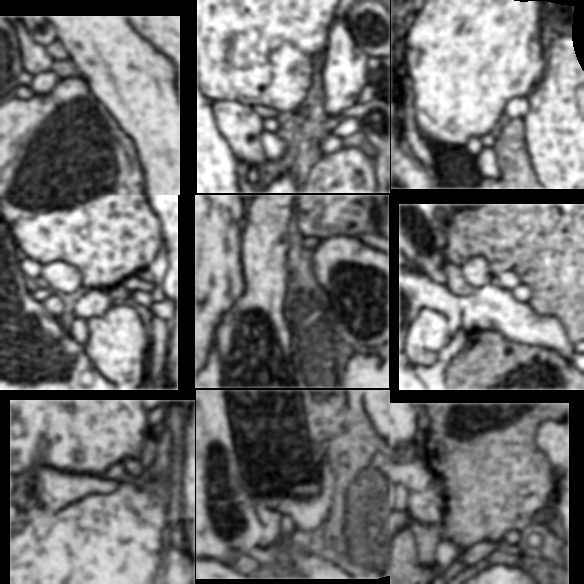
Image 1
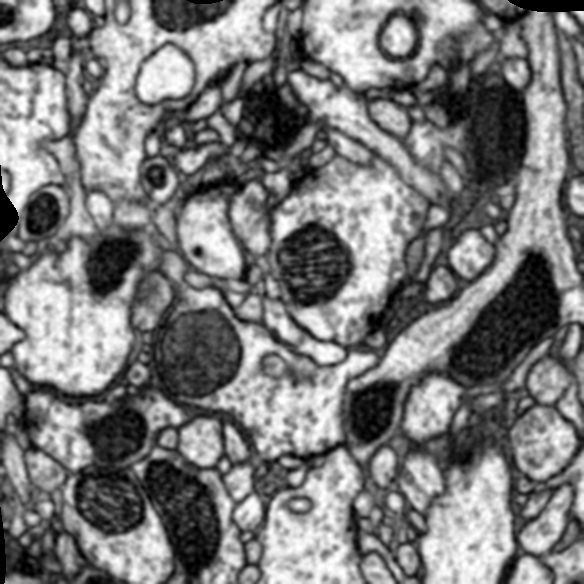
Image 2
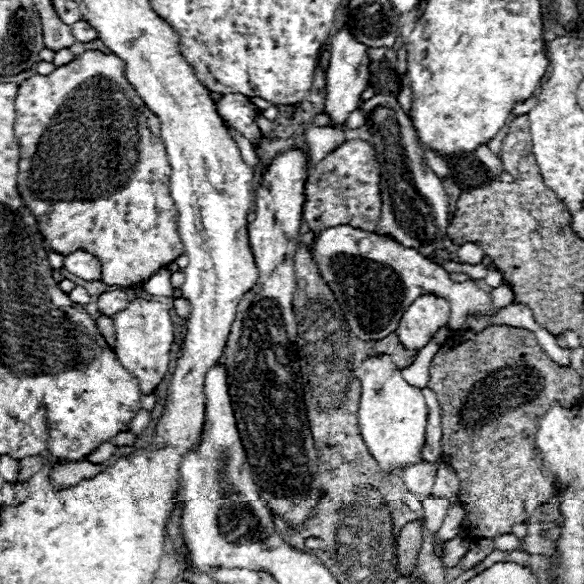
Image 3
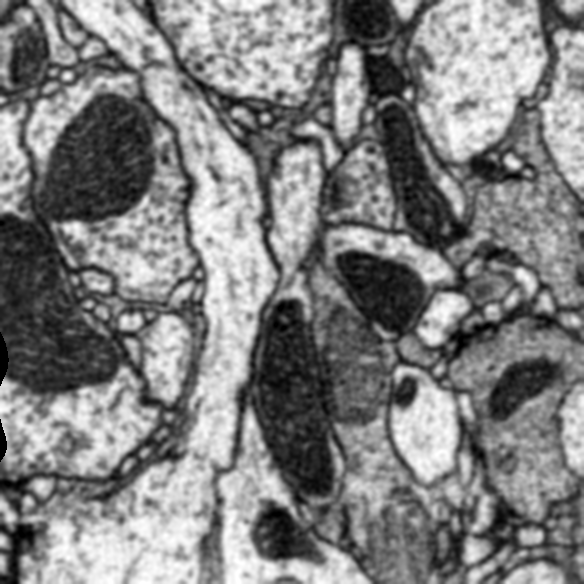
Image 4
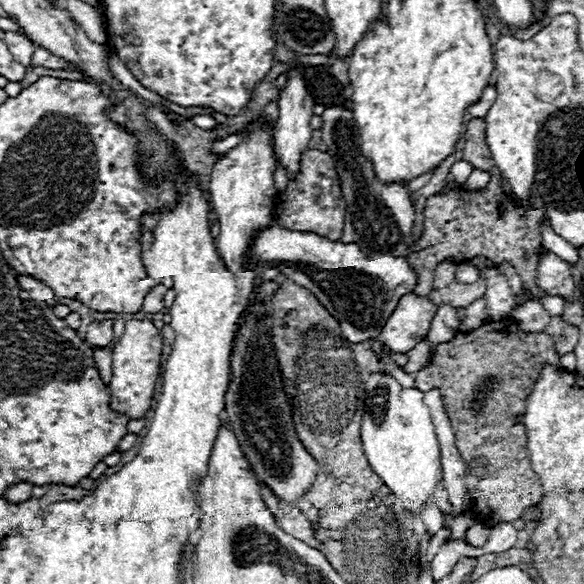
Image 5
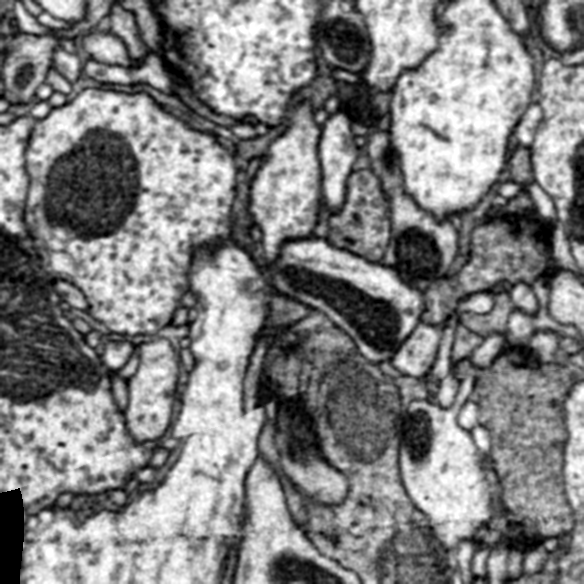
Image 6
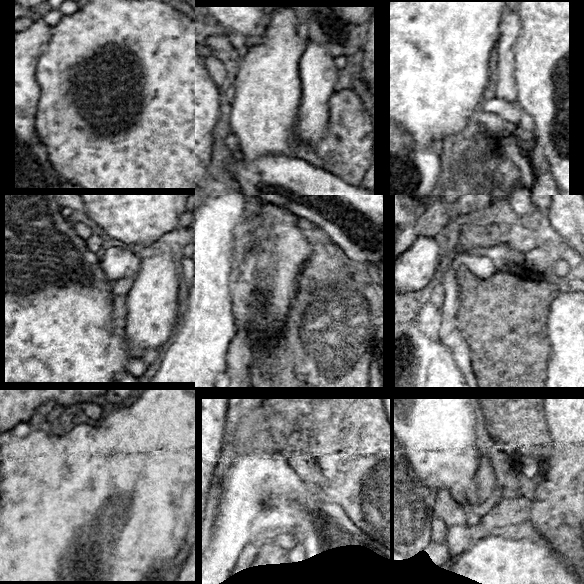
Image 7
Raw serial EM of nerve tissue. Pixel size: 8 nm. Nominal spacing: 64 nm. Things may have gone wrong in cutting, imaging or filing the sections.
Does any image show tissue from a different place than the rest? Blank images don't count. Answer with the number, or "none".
2

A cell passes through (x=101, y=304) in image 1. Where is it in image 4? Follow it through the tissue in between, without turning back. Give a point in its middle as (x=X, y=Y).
(x=131, y=322)

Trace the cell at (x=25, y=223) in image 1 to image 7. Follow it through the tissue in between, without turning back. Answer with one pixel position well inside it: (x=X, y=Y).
(x=149, y=108)

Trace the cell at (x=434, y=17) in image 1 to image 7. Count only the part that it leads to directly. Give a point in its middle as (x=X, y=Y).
(x=428, y=46)

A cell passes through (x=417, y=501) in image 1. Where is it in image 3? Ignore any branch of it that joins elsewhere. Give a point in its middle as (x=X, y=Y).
(x=435, y=511)

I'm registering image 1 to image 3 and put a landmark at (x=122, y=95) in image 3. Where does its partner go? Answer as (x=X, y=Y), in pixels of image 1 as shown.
(x=100, y=117)

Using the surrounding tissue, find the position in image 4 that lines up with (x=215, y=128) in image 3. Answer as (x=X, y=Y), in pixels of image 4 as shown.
(x=225, y=138)

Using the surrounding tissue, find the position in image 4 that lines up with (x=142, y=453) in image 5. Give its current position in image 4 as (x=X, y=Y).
(x=170, y=446)

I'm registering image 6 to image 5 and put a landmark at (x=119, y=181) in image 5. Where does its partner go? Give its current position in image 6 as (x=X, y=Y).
(x=162, y=196)

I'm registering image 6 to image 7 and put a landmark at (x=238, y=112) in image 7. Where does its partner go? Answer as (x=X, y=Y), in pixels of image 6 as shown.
(x=257, y=192)

